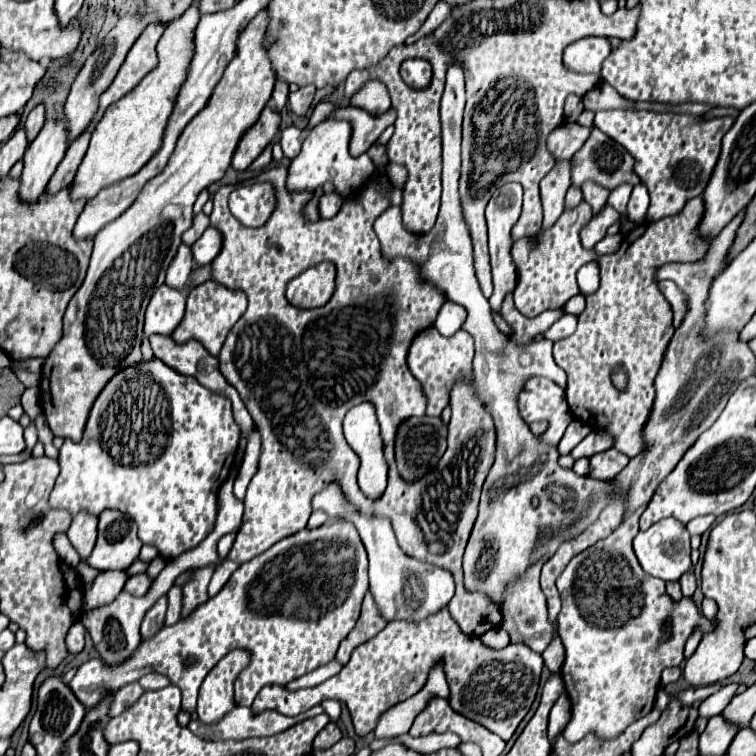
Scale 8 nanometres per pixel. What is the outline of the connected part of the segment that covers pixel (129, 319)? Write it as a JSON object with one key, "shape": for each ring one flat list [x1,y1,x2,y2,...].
{"shape":[[265,9,253,21,249,21,245,29,241,29,237,37,237,49,233,61,227,65,207,107,197,117,193,117,191,123,183,129,165,169,143,187,143,193,117,221,105,225,105,229,101,229,101,233,95,235,95,247,87,277,79,287,79,291,69,301,63,317,63,337,53,347,49,357,43,361,39,401,47,425,55,437,63,437,63,439,69,437,71,441,81,441,89,409,93,407,97,393,101,393,101,389,105,387,105,381,109,381,109,377,113,377,117,369,125,369,129,365,137,365,143,361,141,341,143,341,145,307,151,295,155,293,155,289,165,283,165,271,173,261,177,247,181,245,181,235,183,231,189,229,193,221,193,203,205,187,217,183,225,175,225,169,231,163,231,155,235,153,241,135,259,119,265,103,271,99,276,72,267,55,267,49,273,43,273,39,267,37,267,23,269,23,269,13]]}

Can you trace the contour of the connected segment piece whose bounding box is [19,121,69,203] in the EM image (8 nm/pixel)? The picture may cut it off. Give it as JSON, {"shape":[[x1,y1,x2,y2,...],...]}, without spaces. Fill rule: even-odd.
{"shape":[[45,121,43,129,29,145,23,157,23,175,21,175,21,197,25,201,35,201,49,183,53,169,65,157,69,145,65,145,65,123,63,121]]}

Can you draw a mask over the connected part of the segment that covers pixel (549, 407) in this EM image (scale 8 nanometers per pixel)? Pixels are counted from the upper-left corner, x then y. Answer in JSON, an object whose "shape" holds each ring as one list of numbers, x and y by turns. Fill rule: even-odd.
{"shape":[[531,377,519,395,519,413,527,425,535,421,549,421,549,429,541,435,543,441,557,445,573,421,565,401,565,391,551,379]]}

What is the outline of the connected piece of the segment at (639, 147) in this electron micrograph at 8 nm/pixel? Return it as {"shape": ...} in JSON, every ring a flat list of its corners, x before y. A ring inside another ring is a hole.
{"shape":[[611,109,597,111,593,127,621,143,635,157,635,173,651,195,647,221,657,221,681,213,685,201,703,195,721,153,721,139,731,129,733,121,733,117,705,119,703,115]]}

